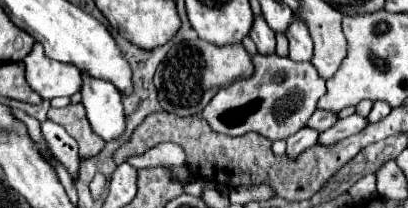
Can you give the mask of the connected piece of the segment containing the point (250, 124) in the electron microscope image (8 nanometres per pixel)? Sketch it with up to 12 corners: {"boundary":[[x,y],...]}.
{"boundary":[[255,54],[203,118],[229,136],[289,138],[325,80],[311,62]]}

